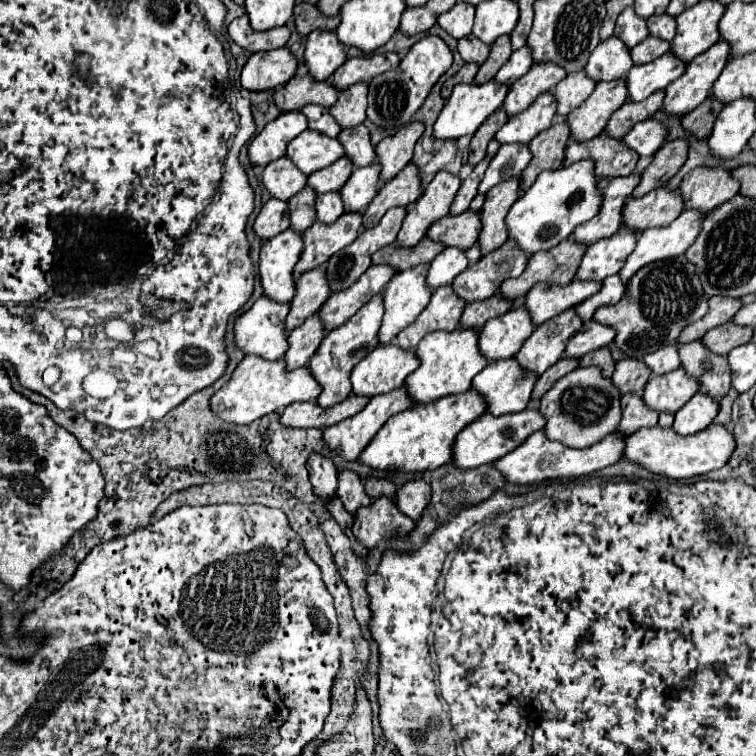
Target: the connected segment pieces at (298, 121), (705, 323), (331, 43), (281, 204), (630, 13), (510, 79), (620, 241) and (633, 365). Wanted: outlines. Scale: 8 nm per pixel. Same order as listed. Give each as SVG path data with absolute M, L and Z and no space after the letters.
M300 110L282 112L276 120L268 122L260 134L248 146L248 158L252 164L266 166L286 154L286 146L292 138L308 128L308 118Z
M714 296L714 298L710 298L710 308L708 308L706 316L702 316L694 324L686 326L682 330L682 336L678 338L676 346L682 346L686 340L702 338L708 330L712 330L712 328L716 328L720 324L730 322L740 308L742 308L742 300L740 298L726 298L726 296Z
M316 30L310 32L306 40L304 60L310 70L310 76L314 76L316 80L328 80L334 74L334 70L344 64L346 46L340 44L334 32Z
M270 198L264 206L262 212L256 218L254 230L260 238L268 240L280 232L290 228L290 216L288 216L288 202Z
M626 8L618 20L616 20L616 30L614 36L618 36L620 40L624 40L624 44L628 48L634 48L636 44L640 44L640 40L644 40L648 36L648 28L646 28L646 20L636 16L634 8Z
M522 46L520 50L512 52L510 60L498 70L494 80L498 80L500 84L514 84L518 78L522 78L530 70L532 64L534 64L532 50L528 46Z
M620 228L614 236L598 240L588 246L582 264L578 268L578 280L604 280L610 274L620 272L622 264L636 246L636 232L632 228Z
M622 358L622 360L616 362L616 370L612 374L612 380L620 388L622 394L626 394L626 392L638 392L638 394L642 394L650 374L652 372L644 364L644 360Z

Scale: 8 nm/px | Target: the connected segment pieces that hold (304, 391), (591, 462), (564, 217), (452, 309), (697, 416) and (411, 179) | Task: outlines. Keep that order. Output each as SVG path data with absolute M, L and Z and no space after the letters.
M246 356L238 368L234 370L230 382L226 382L210 400L212 412L234 424L250 424L270 412L280 412L294 402L316 400L322 392L322 386L314 380L312 372L304 368L286 370L286 362L280 360L264 360L262 356Z
M538 430L528 440L524 440L516 450L512 450L504 458L500 458L496 462L496 468L502 474L506 474L508 482L514 482L514 484L540 484L542 480L548 480L548 478L576 478L576 476L592 474L604 466L616 464L624 454L624 440L626 440L626 434L616 430L610 436L606 436L604 440L596 442L594 446L576 450L576 448L568 448L560 442L546 440L546 434L542 430Z
M580 160L558 170L542 172L536 182L514 202L506 216L506 224L510 230L510 238L514 238L518 246L528 252L528 256L532 256L534 252L550 250L566 240L578 224L596 216L600 208L602 192L598 190L594 162Z
M450 284L444 288L438 288L432 294L430 304L418 316L418 320L396 336L398 344L402 348L414 350L418 346L418 342L430 332L456 330L460 326L460 316L462 316L464 306L466 306L466 302L452 290Z
M698 392L676 412L672 428L682 436L700 432L712 424L718 414L718 408L720 404L714 398L710 398L706 392Z
M406 164L402 172L398 172L392 180L388 180L376 198L370 202L368 210L364 212L364 228L372 228L380 222L386 210L394 206L408 206L422 196L424 188L420 184L420 172L416 164Z

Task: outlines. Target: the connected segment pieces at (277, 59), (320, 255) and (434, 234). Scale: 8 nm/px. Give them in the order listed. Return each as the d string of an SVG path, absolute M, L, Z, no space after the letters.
M288 48L256 52L248 58L240 80L246 90L272 90L284 86L294 76L296 68L298 60Z
M350 212L338 218L334 224L314 222L308 230L304 230L304 252L294 268L294 276L298 278L306 270L314 270L330 260L332 254L352 244L362 230L362 214Z
M468 210L458 216L440 218L438 222L432 224L426 236L444 246L458 246L462 250L468 250L478 240L480 230L482 230L480 214Z

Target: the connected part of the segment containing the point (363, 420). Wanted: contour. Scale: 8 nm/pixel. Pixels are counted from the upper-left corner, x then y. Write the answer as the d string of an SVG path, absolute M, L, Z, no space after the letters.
M406 386L394 388L392 392L386 392L386 394L372 396L372 400L368 402L368 406L366 406L362 412L354 414L352 418L346 418L344 422L338 422L336 426L326 428L326 430L324 430L324 440L326 440L326 444L328 444L332 450L336 450L344 460L358 460L358 456L362 454L362 450L372 442L372 438L378 434L378 430L384 426L384 422L386 422L390 416L394 416L394 414L410 408L412 404L414 404L414 402L412 402Z

